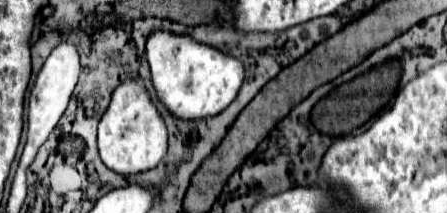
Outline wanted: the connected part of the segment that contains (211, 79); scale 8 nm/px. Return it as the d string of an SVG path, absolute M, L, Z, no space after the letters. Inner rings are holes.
M156 31L148 37L146 59L152 69L152 83L164 107L184 121L206 119L222 113L238 95L244 81L244 67L236 57L230 57L210 45L196 43L186 35Z

